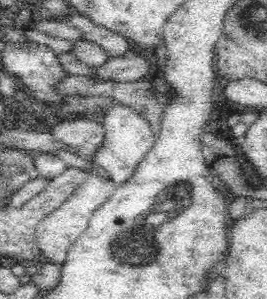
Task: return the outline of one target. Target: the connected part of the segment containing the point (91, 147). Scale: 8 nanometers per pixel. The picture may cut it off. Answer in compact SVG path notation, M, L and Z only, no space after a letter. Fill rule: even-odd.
M74 119L56 124L51 136L68 152L94 167L96 149L104 145L105 127L101 120Z

